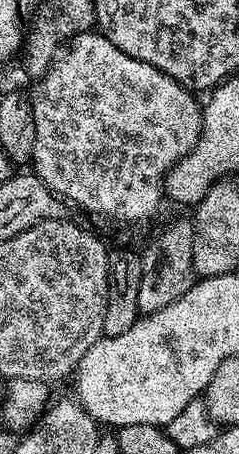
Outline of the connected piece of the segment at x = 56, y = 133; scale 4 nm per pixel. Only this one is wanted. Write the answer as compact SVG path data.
M99 31L79 33L77 37L67 42L66 48L53 60L46 75L39 78L33 85L36 86L33 87L32 93L30 92L30 100L34 111L36 138L30 165L36 176L42 179L44 186L51 189L57 198L65 199L66 197L92 213L101 213L102 216L113 217L116 221L144 221L147 217L154 216L156 208L160 205L160 197L162 201L163 177L198 143L200 128L204 122L201 102L196 102L192 98L195 96L189 90L174 79L170 79L170 75L158 71L158 67L150 67L150 63L142 63L118 51L118 47L114 47L114 43L110 43L110 39L106 39Z

